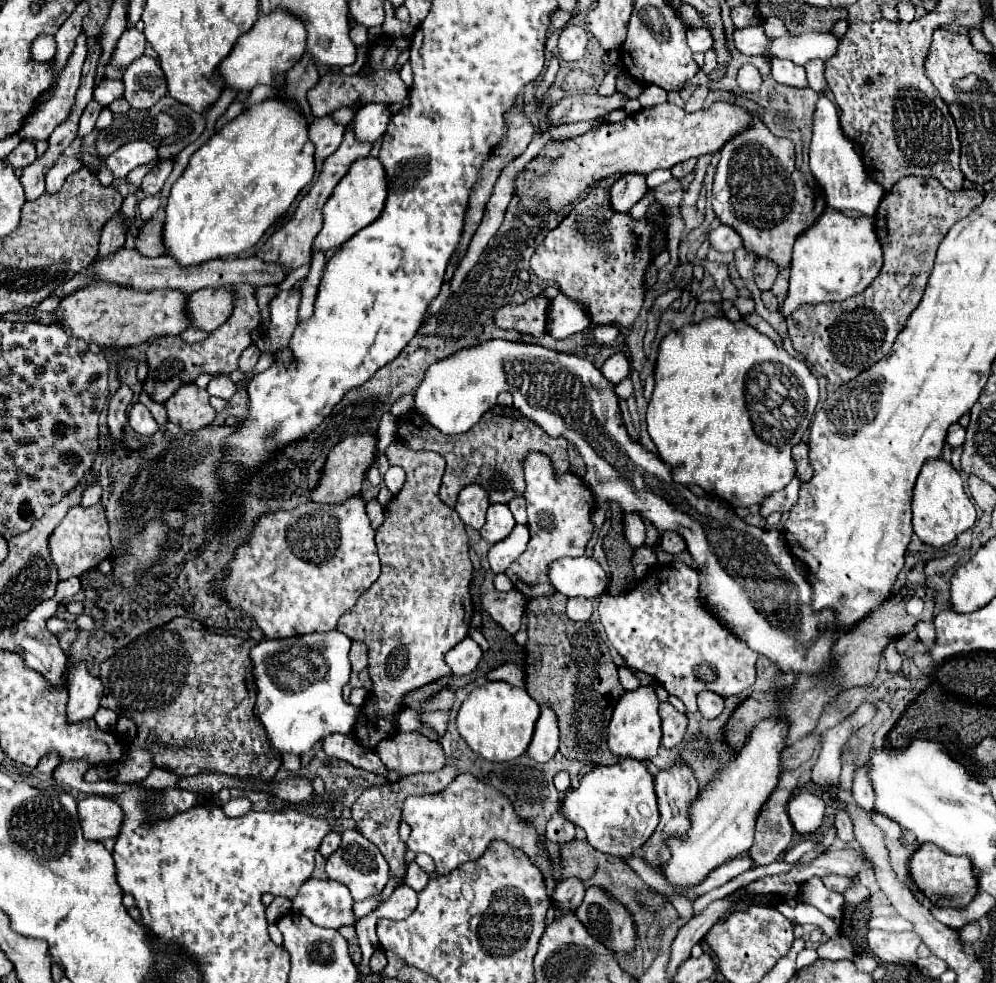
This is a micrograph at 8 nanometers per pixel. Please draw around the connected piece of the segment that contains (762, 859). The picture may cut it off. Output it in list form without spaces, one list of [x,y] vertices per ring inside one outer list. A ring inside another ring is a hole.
[[[773,791],[767,803],[763,805],[759,817],[757,817],[757,831],[755,831],[755,843],[749,849],[751,859],[755,865],[769,865],[773,863],[783,851],[787,851],[791,837],[793,837],[793,825],[787,815],[787,801],[791,793],[789,791]]]

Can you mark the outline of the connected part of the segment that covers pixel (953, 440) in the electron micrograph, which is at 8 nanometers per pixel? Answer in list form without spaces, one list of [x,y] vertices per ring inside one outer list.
[[[953,423],[947,431],[947,443],[951,447],[959,447],[959,445],[963,445],[963,439],[965,439],[965,429],[959,423]]]

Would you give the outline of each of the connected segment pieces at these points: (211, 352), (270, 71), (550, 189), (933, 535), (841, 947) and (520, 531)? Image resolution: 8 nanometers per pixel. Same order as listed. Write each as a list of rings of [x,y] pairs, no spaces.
[[[247,283],[233,287],[233,313],[231,317],[217,327],[213,333],[207,335],[205,341],[199,343],[185,343],[179,337],[159,337],[149,349],[147,349],[147,363],[149,363],[149,377],[143,385],[143,391],[151,395],[157,403],[165,403],[181,385],[193,383],[197,375],[211,373],[231,373],[237,369],[237,359],[245,347],[251,345],[249,331],[259,327],[259,309],[253,297],[253,287]]]
[[[273,11],[271,15],[259,15],[253,29],[237,39],[237,45],[225,57],[219,67],[217,75],[223,79],[225,87],[233,89],[235,93],[251,91],[255,85],[271,85],[277,75],[289,71],[305,53],[307,31],[303,21],[289,15],[287,11]]]
[[[715,101],[709,109],[695,113],[687,113],[671,103],[641,109],[621,123],[605,123],[581,137],[561,143],[547,143],[519,175],[515,191],[521,197],[521,207],[529,213],[551,209],[559,211],[567,203],[573,203],[587,189],[587,185],[609,175],[647,175],[655,169],[671,169],[691,157],[713,155],[723,149],[727,139],[733,139],[739,131],[745,131],[751,123],[753,115],[749,109],[727,101]]]
[[[929,459],[923,465],[915,483],[911,509],[913,509],[913,531],[923,543],[933,547],[943,547],[951,543],[959,533],[971,529],[977,519],[975,507],[965,495],[959,471],[953,469],[953,465],[943,459]]]
[[[835,937],[829,939],[825,943],[819,943],[817,947],[817,955],[821,959],[831,959],[831,961],[839,961],[839,959],[853,959],[853,945],[847,937]]]
[[[517,525],[503,541],[495,543],[487,553],[493,573],[503,573],[525,551],[527,541],[529,541],[527,525]]]

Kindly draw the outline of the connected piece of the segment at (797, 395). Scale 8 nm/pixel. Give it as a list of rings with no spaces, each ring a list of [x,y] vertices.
[[[711,317],[699,323],[685,325],[677,331],[671,331],[659,343],[657,361],[655,361],[655,389],[647,407],[647,431],[659,451],[659,457],[673,467],[673,479],[677,483],[683,483],[683,485],[695,483],[695,485],[701,485],[709,495],[717,495],[729,501],[733,507],[751,507],[755,503],[763,503],[767,495],[783,489],[795,477],[795,459],[791,455],[791,449],[803,439],[803,433],[807,431],[813,409],[817,405],[817,397],[819,397],[817,379],[803,361],[793,359],[783,347],[773,345],[769,337],[761,335],[759,331],[743,323],[743,319],[733,323],[727,317]]]

